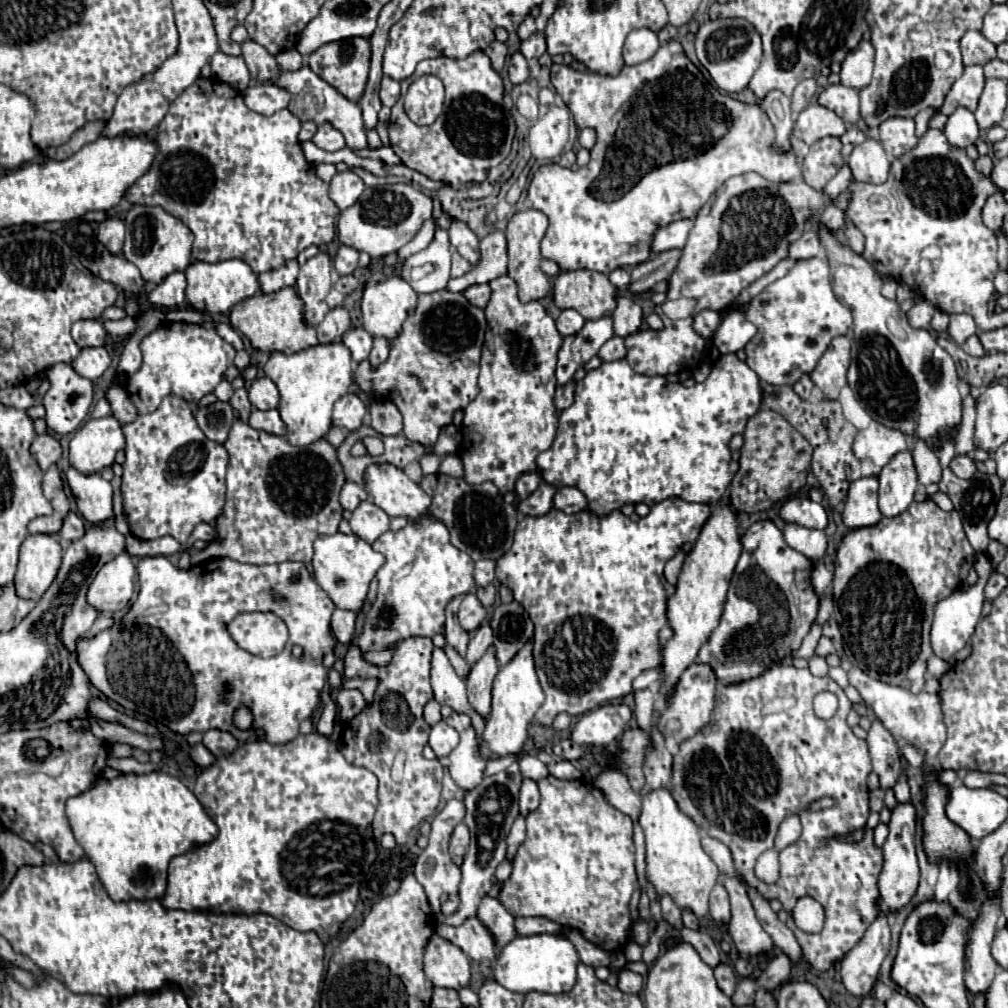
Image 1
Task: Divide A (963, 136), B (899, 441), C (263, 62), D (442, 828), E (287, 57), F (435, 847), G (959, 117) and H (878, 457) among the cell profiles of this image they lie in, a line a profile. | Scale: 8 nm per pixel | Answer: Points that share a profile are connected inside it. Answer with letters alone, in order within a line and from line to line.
A G
B H
C
D F
E

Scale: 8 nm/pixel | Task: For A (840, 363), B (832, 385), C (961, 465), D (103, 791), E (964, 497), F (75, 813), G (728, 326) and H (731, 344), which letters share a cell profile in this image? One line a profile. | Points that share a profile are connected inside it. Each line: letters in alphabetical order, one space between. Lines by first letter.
A B
C
D F
E
G H

